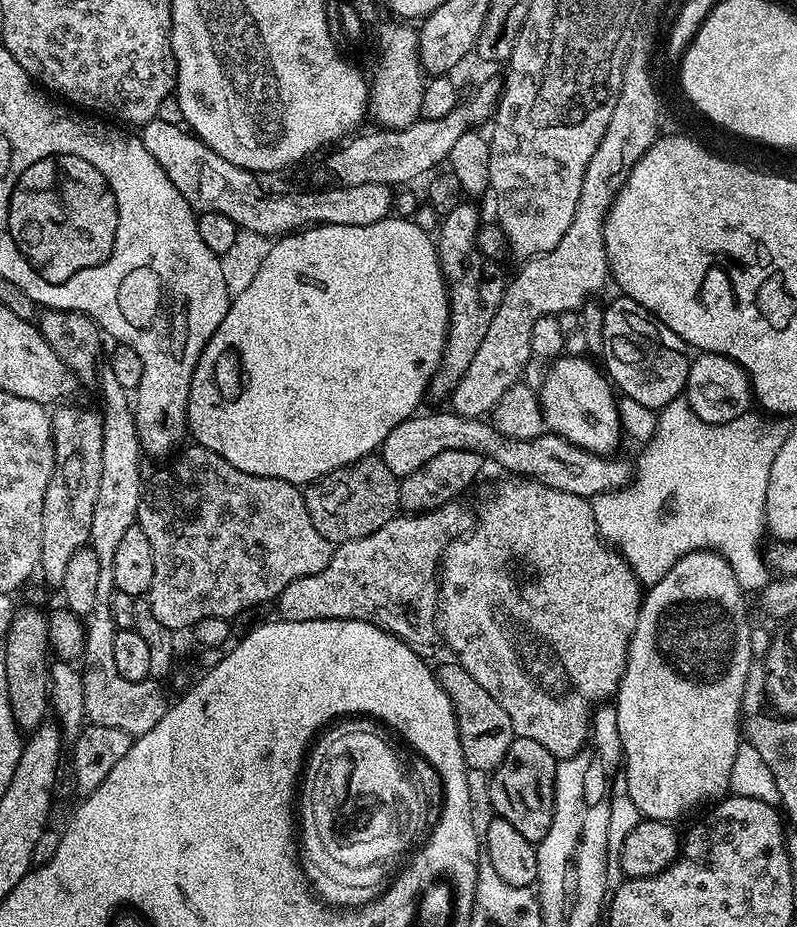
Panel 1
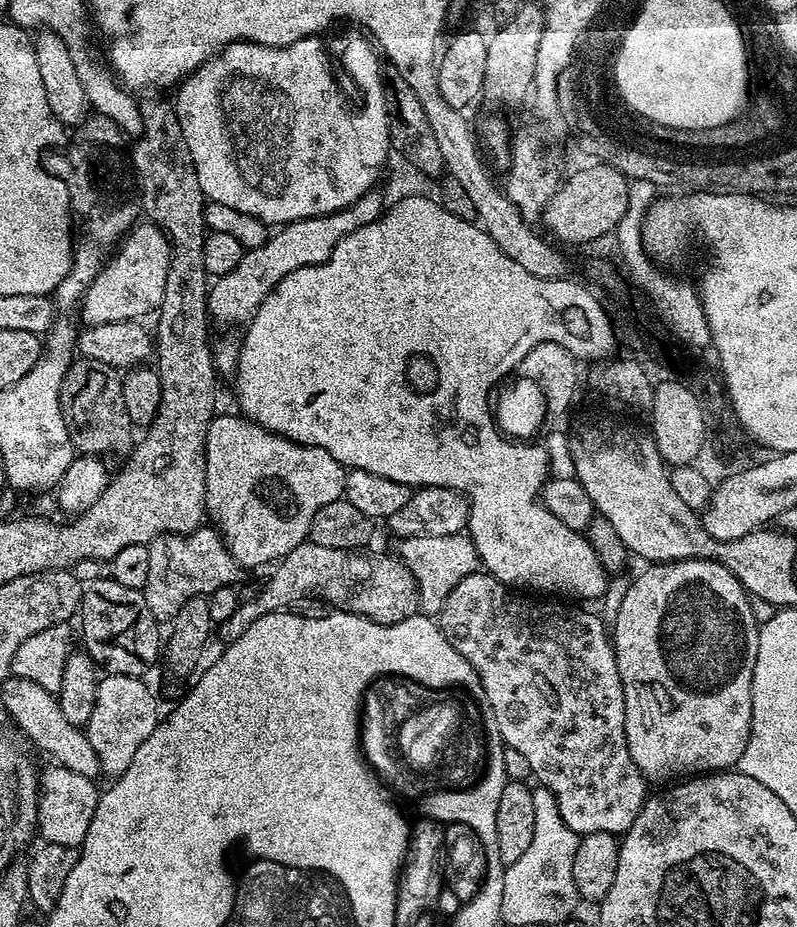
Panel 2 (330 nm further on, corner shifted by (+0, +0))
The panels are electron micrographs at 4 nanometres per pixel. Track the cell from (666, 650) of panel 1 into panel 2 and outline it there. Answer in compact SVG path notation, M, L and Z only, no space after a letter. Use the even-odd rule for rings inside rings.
M707 558L673 560L656 562L645 568L648 569L640 577L636 576L631 581L629 589L626 591L626 598L622 599L621 610L618 611L614 627L614 647L618 674L622 678L622 690L624 691L626 742L630 746L630 758L634 758L640 773L653 785L660 784L656 786L667 785L677 778L691 778L710 772L735 769L742 758L742 750L746 750L746 742L750 738L754 658L758 658L758 638L760 637L760 629L750 610L749 593L744 591L740 579L735 576L732 569L721 564L719 560Z

